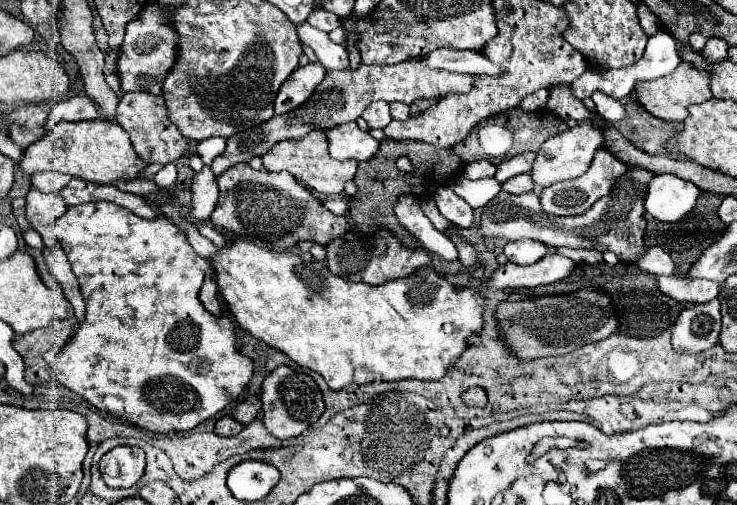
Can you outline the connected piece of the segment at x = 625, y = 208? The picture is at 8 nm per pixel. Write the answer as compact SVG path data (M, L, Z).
M633 167L625 177L619 177L607 197L601 197L587 213L577 217L555 217L547 215L537 195L523 193L511 195L501 189L497 197L493 197L481 213L479 229L461 229L469 243L477 243L487 237L501 237L507 241L515 239L535 239L545 243L547 247L571 247L571 249L597 249L597 251L613 251L623 261L635 261L635 253L643 249L643 231L645 231L645 191L649 181L657 173L645 167Z

